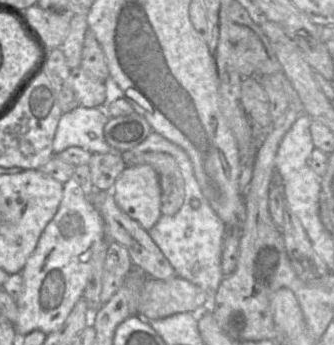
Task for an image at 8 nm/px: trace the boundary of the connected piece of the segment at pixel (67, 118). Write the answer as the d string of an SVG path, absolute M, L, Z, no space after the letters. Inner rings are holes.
M80 105L63 113L53 140L54 154L69 147L81 147L92 154L113 152L113 148L104 138L104 126L109 118L104 109Z

